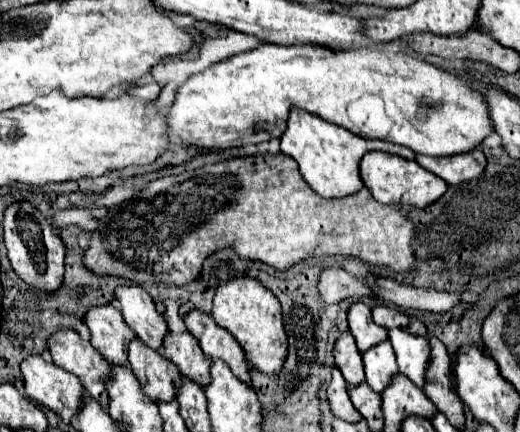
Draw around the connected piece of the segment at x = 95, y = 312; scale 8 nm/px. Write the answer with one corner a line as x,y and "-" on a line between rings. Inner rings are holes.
113,304
91,306
89,314
85,314
85,324
91,330
91,344
111,364
127,364
127,346
135,334

